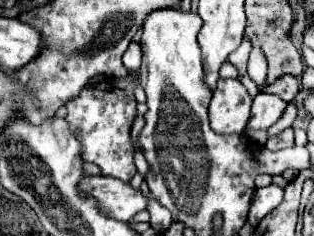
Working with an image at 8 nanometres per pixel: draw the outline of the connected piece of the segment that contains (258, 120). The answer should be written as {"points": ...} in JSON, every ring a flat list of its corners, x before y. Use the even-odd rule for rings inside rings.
{"points":[[259,91,259,95,253,99,249,127,251,129,269,129,283,115,285,107,287,107,287,103,283,99,279,99,277,95]]}

